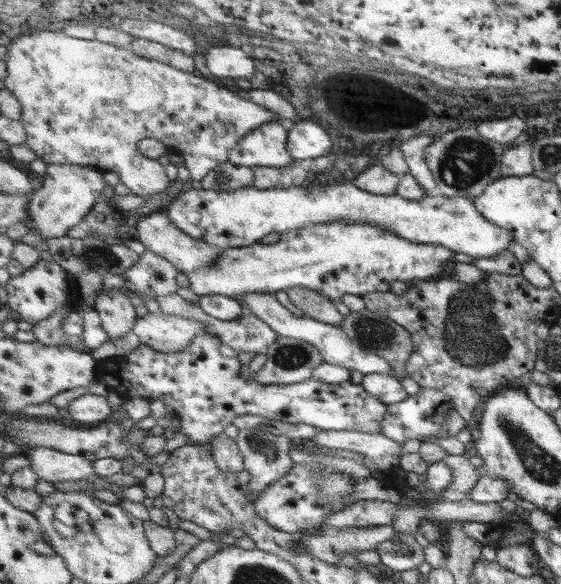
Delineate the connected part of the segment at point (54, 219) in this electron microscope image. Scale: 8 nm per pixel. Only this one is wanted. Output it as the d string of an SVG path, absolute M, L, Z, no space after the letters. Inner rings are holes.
M49 164L43 187L38 189L30 200L29 213L33 222L33 231L49 240L52 237L66 237L68 231L72 231L74 227L84 226L86 217L93 211L106 189L104 173L106 171L94 165Z

